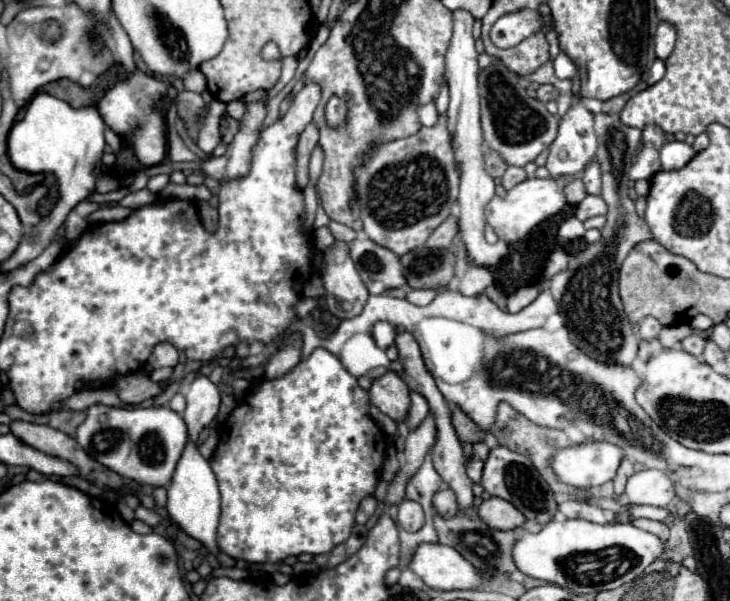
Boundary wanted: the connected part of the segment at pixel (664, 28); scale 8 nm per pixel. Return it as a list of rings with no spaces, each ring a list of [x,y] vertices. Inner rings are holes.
[[[660,22],[656,32],[656,56],[660,60],[666,60],[674,50],[674,42],[676,42],[676,32],[672,30],[672,26],[666,22]]]

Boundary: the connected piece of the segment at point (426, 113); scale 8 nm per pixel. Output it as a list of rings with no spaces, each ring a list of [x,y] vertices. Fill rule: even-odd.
[[[428,102],[424,106],[418,106],[418,118],[424,126],[434,126],[436,124],[436,118],[438,118],[438,112],[436,112],[436,106],[434,102]]]

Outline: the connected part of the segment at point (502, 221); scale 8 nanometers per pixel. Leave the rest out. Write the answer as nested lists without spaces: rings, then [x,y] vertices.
[[[530,178],[516,184],[512,190],[506,192],[504,198],[494,198],[486,208],[486,222],[496,230],[500,238],[506,242],[518,242],[520,238],[528,236],[534,226],[542,220],[558,214],[566,206],[564,188],[554,178]]]

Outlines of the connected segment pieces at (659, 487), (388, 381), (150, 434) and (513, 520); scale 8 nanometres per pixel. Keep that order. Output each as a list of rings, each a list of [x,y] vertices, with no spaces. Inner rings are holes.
[[[640,470],[628,478],[624,500],[632,506],[668,506],[674,500],[674,482],[660,470]]]
[[[388,370],[380,378],[372,380],[368,394],[370,394],[370,402],[374,406],[378,406],[392,420],[402,422],[404,414],[408,414],[410,390],[408,390],[406,382],[396,372]]]
[[[94,404],[88,408],[86,420],[78,426],[76,440],[88,456],[112,472],[140,486],[166,488],[188,442],[188,432],[184,420],[170,408],[110,408]],[[148,440],[152,440],[152,446]]]
[[[488,498],[480,504],[478,516],[494,530],[512,530],[526,522],[526,518],[516,510],[510,502],[504,502],[502,498]]]

